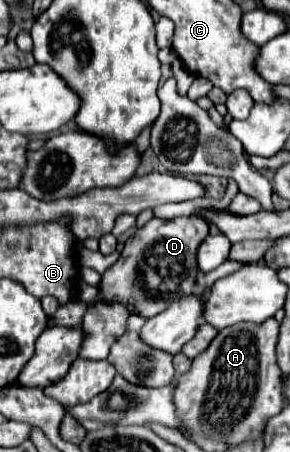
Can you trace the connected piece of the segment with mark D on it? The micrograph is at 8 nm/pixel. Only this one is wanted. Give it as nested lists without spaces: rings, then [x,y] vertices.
[[[202,215],[152,219],[136,231],[124,245],[120,259],[102,275],[100,297],[106,301],[126,303],[134,313],[142,317],[154,317],[162,313],[174,299],[194,295],[198,263],[196,249],[208,235],[208,221]]]

